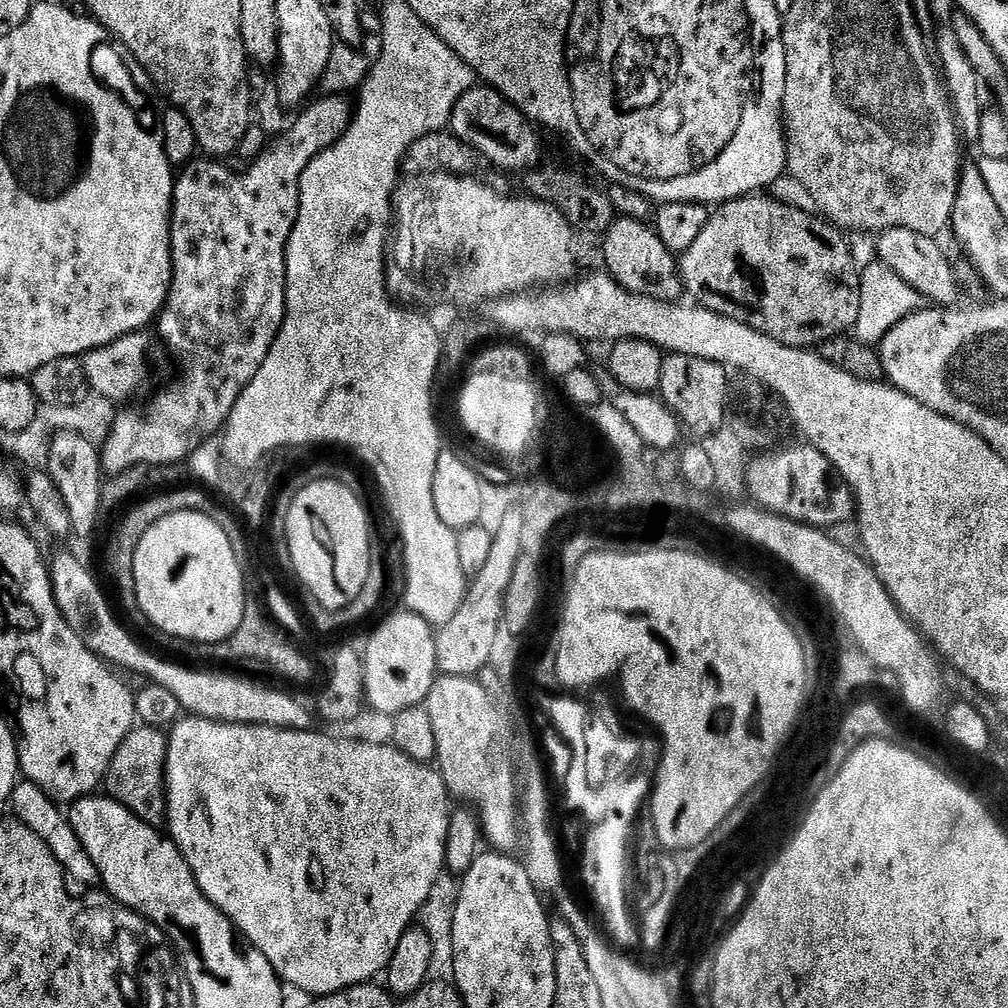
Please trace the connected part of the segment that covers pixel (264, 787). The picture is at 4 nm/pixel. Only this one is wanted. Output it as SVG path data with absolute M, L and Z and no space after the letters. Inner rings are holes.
M184 718L168 736L168 815L166 828L180 848L184 860L196 876L200 889L216 905L251 947L263 954L274 966L285 985L293 984L313 997L330 996L343 988L369 983L387 969L402 934L413 927L420 907L445 871L448 831L454 811L453 797L444 785L444 777L435 767L412 760L399 748L388 744L371 744L368 740L339 740L324 732L295 732L293 728L267 728L257 724L223 724L213 720Z

